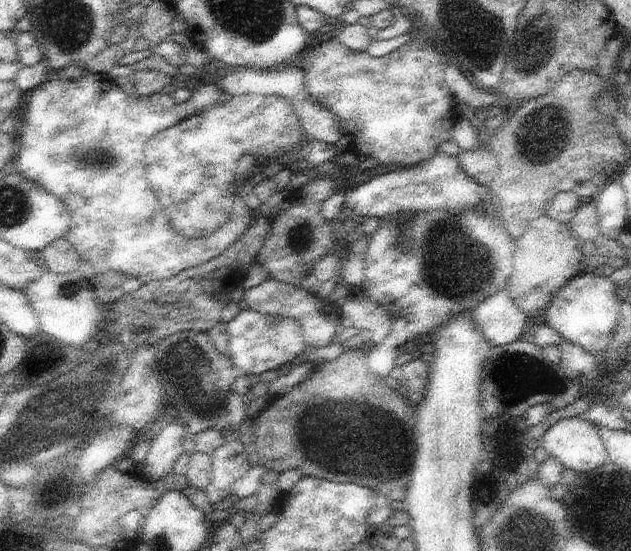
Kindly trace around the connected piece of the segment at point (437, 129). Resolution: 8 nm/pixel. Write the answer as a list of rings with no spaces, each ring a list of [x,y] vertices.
[[[337,38],[323,41],[319,47],[303,55],[301,68],[305,75],[305,89],[315,103],[335,113],[345,136],[343,144],[358,156],[371,157],[387,167],[415,167],[436,155],[441,143],[452,140],[456,123],[461,117],[461,107],[445,79],[447,60],[425,41],[411,39],[397,50],[382,57],[349,49]]]

